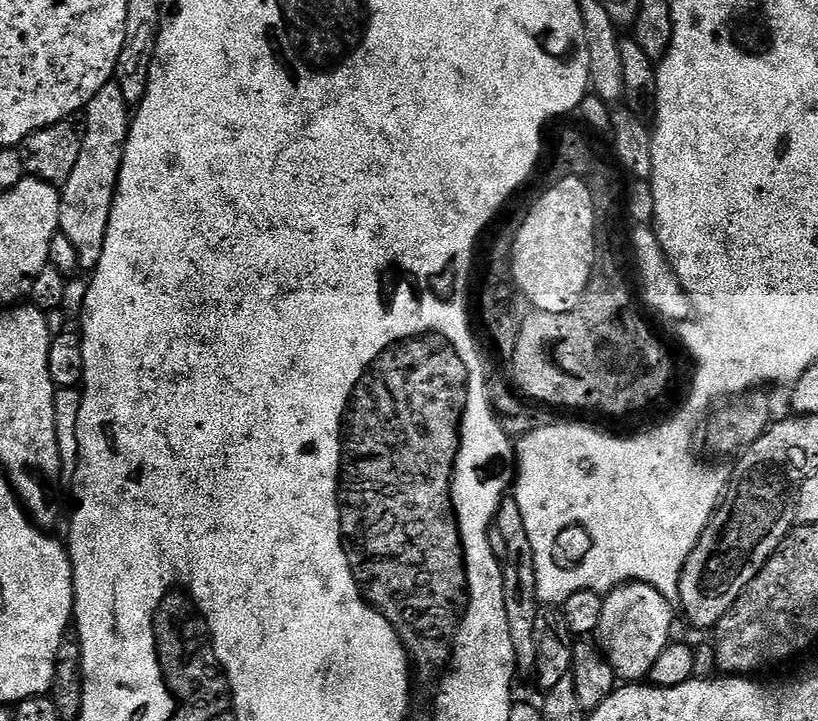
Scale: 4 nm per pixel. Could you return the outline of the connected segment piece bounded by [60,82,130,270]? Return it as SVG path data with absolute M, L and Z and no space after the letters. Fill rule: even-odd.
M109 82L94 94L86 106L82 123L82 150L70 178L64 181L60 192L60 232L76 252L81 269L95 270L100 266L110 222L110 210L116 197L116 183L124 161L124 151L130 127L130 106L122 98L119 84ZM88 112L88 113L87 113ZM85 115L85 116L84 116Z

